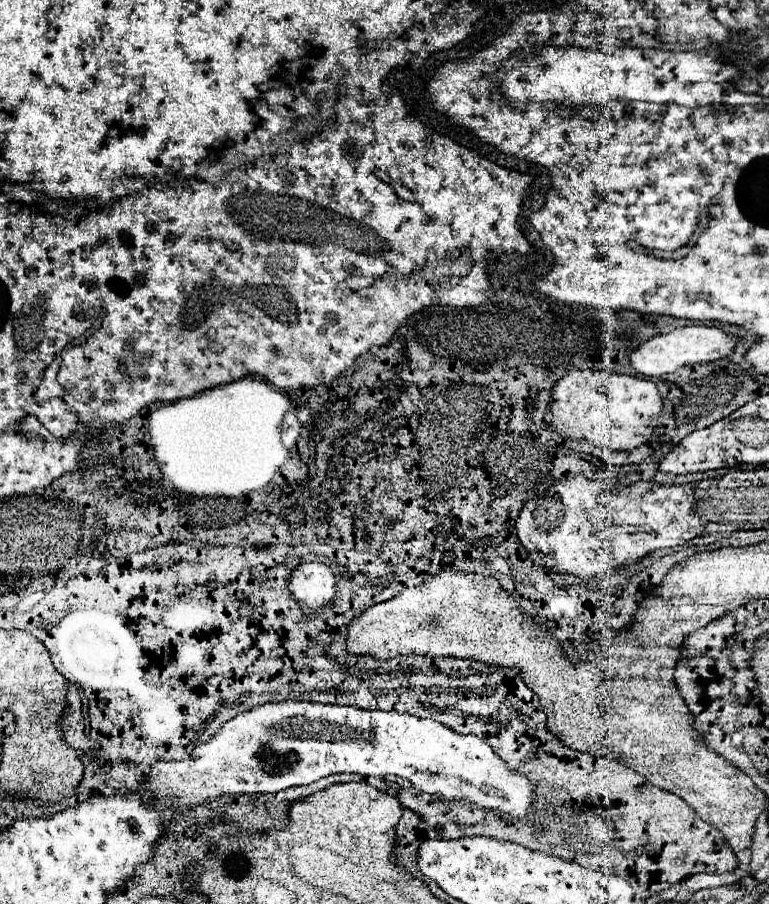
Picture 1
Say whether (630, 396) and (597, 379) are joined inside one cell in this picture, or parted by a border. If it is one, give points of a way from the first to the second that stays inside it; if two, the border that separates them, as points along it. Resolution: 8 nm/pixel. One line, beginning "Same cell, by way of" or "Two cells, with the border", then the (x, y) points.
Same cell, by way of (617, 391)

